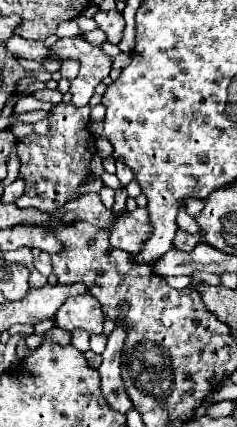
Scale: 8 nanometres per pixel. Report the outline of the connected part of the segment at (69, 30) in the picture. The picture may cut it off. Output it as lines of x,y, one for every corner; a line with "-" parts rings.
64,21
64,25
58,27
56,35
62,39
62,37
76,37
76,35
82,35
80,27
76,25
76,21

